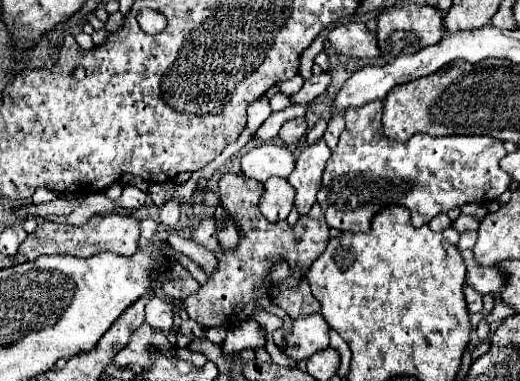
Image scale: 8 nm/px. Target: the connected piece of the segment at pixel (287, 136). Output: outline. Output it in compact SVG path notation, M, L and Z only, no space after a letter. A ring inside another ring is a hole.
M305 116L301 118L293 118L293 120L287 120L283 126L281 126L281 132L279 132L279 138L285 142L285 144L295 144L299 142L307 132L307 120Z

